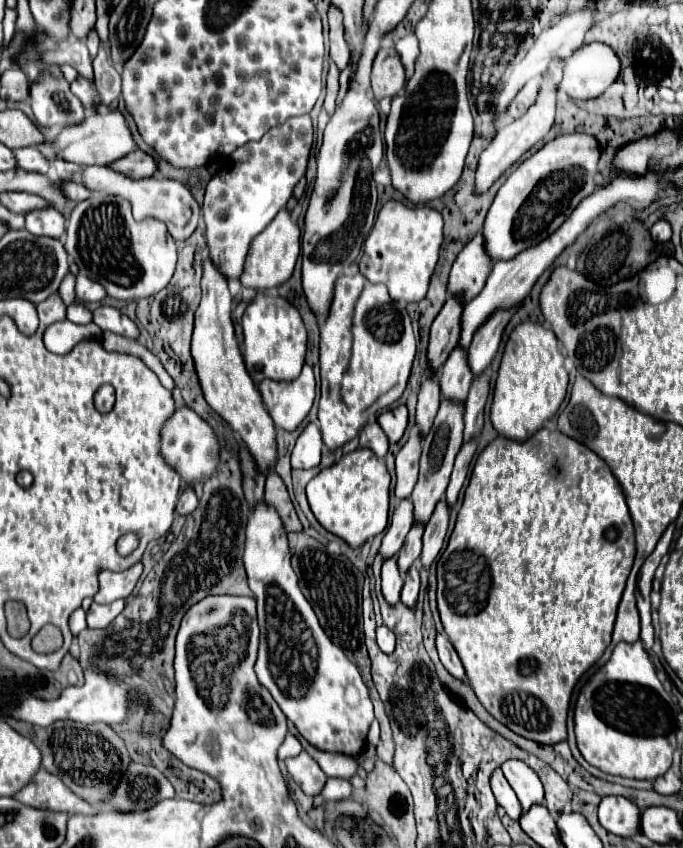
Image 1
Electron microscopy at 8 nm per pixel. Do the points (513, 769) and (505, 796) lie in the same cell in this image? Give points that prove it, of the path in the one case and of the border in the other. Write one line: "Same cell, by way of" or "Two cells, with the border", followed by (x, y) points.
Two cells, with the border (501, 767), (508, 784), (516, 793), (523, 811)

